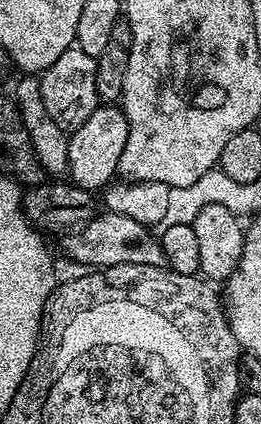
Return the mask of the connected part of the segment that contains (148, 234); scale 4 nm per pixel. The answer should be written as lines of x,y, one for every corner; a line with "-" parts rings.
109,212
95,213
92,221
69,231
61,242
67,256
82,268
109,268
120,264
162,266
166,260
159,235
151,227

